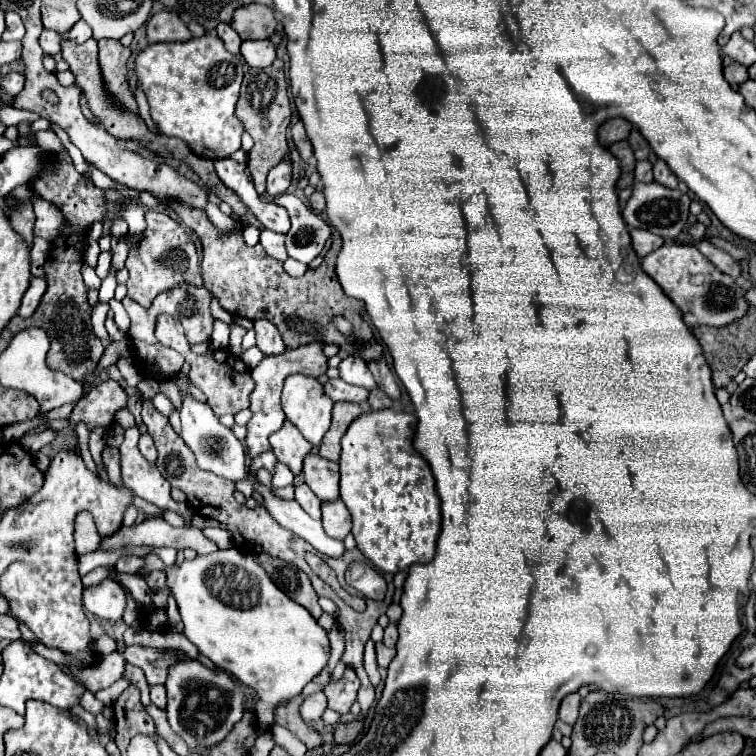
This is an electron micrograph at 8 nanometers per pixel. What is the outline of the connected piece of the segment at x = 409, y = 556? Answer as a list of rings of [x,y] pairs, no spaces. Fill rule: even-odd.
[[[391,409],[371,411],[359,415],[341,440],[341,501],[353,515],[351,533],[357,541],[357,549],[383,573],[397,573],[415,563],[429,563],[435,555],[435,541],[441,529],[441,501],[435,489],[431,467],[411,445],[415,425],[417,419],[409,413],[395,413]]]

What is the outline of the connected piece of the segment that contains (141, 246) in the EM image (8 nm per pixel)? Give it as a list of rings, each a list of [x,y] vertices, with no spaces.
[[[147,211],[145,221],[147,221],[147,227],[125,261],[125,269],[129,271],[127,297],[131,297],[143,307],[149,307],[155,295],[179,283],[201,287],[203,281],[201,281],[201,269],[199,269],[199,255],[193,241],[183,231],[181,223],[173,221],[167,213],[161,213],[161,211]]]

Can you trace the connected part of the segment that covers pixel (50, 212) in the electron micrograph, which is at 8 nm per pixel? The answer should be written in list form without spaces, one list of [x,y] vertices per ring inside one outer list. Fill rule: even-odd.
[[[33,195],[33,209],[35,209],[35,221],[33,233],[35,237],[42,237],[55,243],[55,239],[61,233],[61,227],[65,223],[65,217],[61,213],[61,209],[45,199],[41,199],[39,195]]]

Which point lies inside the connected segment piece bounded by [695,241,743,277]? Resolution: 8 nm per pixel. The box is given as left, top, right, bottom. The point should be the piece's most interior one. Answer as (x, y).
(721, 259)

